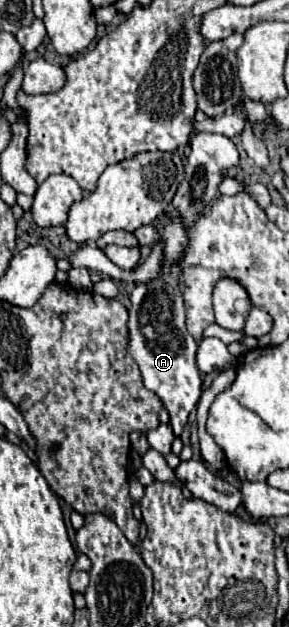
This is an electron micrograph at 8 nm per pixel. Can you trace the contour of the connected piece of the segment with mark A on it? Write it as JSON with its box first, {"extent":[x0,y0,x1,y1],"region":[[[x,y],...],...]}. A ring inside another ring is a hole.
{"extent":[129,265,201,437],"region":[[[165,265],[165,277],[149,285],[137,285],[131,293],[129,309],[129,353],[137,361],[143,383],[157,393],[171,417],[175,437],[181,435],[189,413],[201,397],[201,373],[195,361],[197,341],[187,333],[181,289],[177,285],[177,265]]]}

